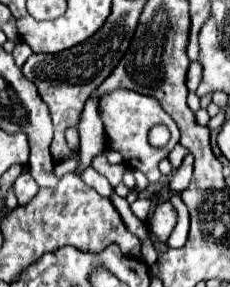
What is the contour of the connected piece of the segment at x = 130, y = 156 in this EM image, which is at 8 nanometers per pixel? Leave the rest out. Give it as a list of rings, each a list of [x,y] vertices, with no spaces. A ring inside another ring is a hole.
[[[115,89],[111,93],[105,93],[99,99],[99,109],[101,109],[101,121],[103,121],[103,127],[105,127],[109,149],[119,151],[129,167],[139,167],[139,171],[147,175],[149,183],[157,183],[161,179],[159,161],[165,159],[171,153],[171,149],[175,147],[175,143],[179,141],[179,129],[177,129],[175,121],[159,107],[159,103],[153,97],[139,95],[131,89]],[[157,123],[167,125],[169,131],[171,131],[171,139],[169,139],[167,147],[163,147],[163,149],[153,149],[147,143],[147,133]]]

